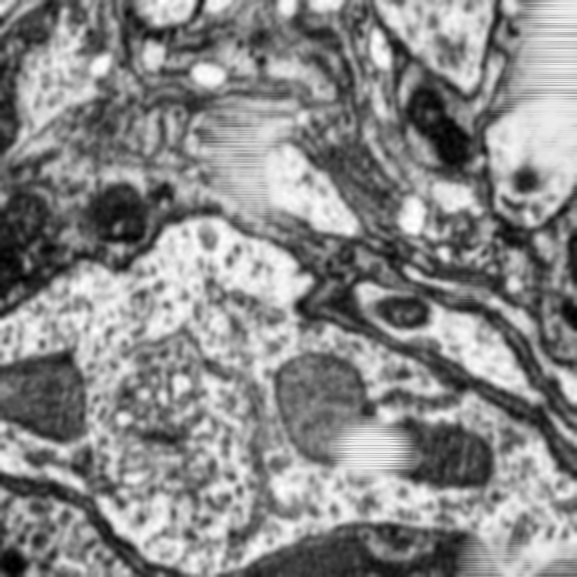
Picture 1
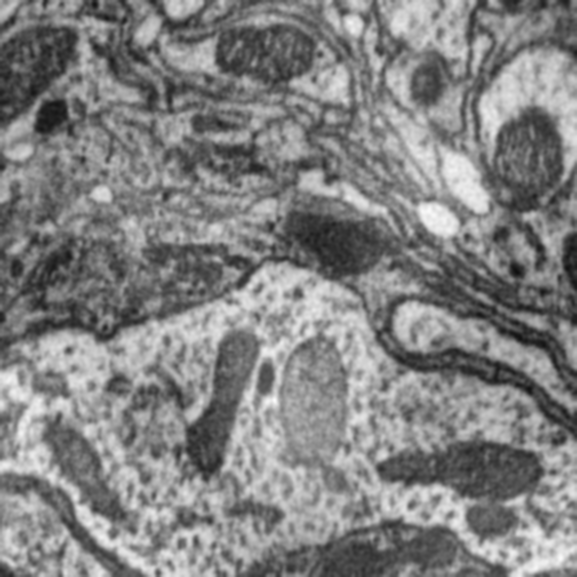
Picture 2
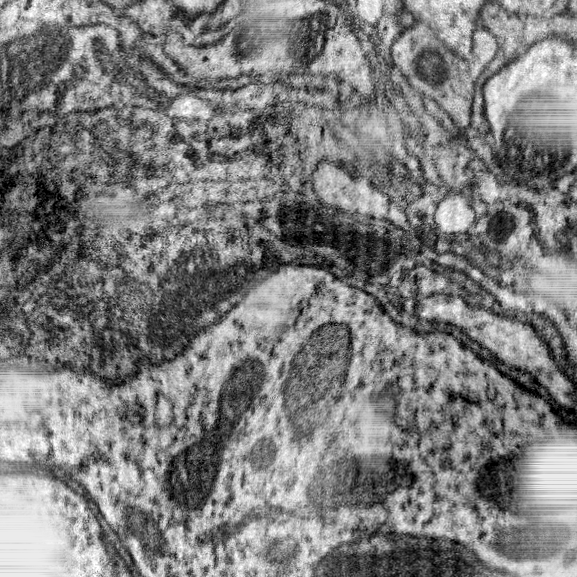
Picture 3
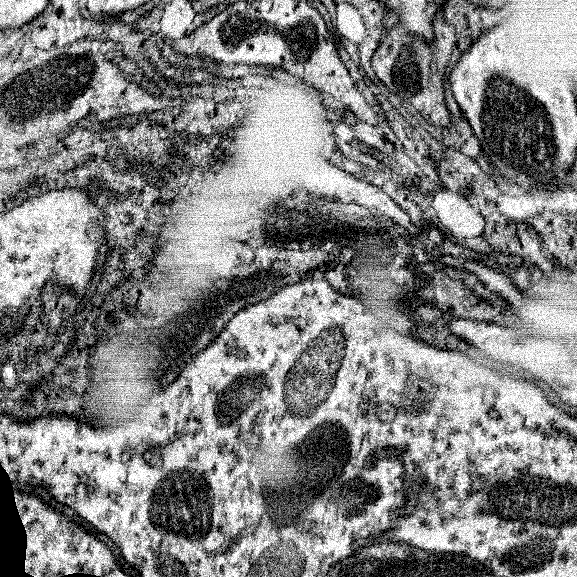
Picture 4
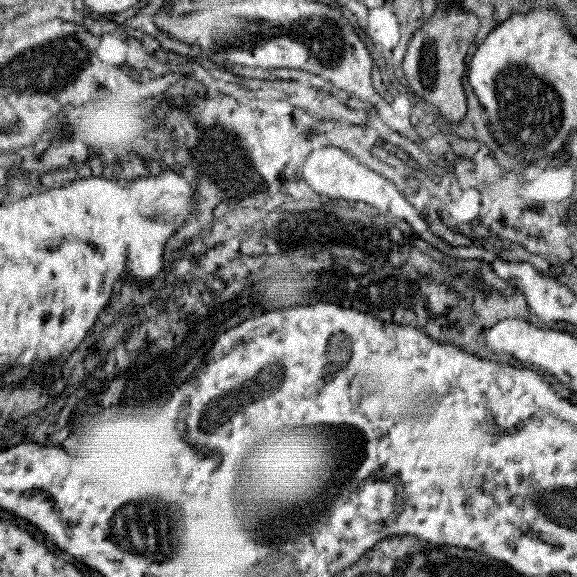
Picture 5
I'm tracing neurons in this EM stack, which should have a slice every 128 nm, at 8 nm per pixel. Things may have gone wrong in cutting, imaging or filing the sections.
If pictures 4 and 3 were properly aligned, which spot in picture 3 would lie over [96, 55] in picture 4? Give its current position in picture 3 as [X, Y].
[80, 41]

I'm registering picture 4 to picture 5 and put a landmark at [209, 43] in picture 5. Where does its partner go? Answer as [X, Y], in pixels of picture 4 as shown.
[214, 47]

